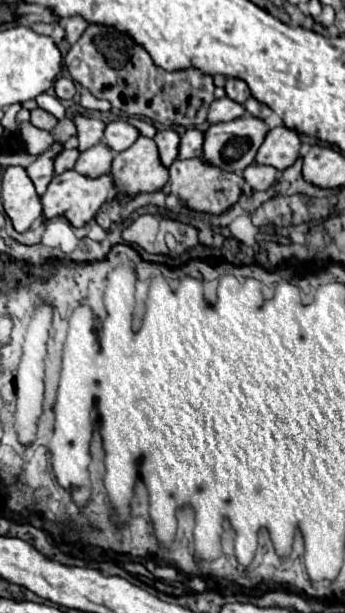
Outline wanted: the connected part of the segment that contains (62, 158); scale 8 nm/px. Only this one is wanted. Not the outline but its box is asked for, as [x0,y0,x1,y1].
[54,150,78,174]

